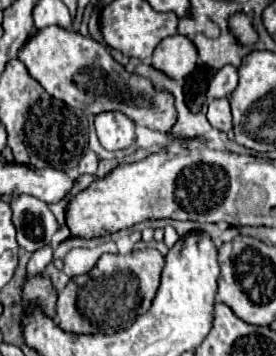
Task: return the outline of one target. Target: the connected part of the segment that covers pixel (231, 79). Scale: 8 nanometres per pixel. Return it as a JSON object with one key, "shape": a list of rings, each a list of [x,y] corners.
{"shape":[[[226,66],[226,68],[220,68],[216,72],[216,76],[212,78],[210,86],[208,86],[208,96],[210,98],[226,98],[230,96],[238,86],[238,74],[236,74],[236,68],[234,66]]]}

